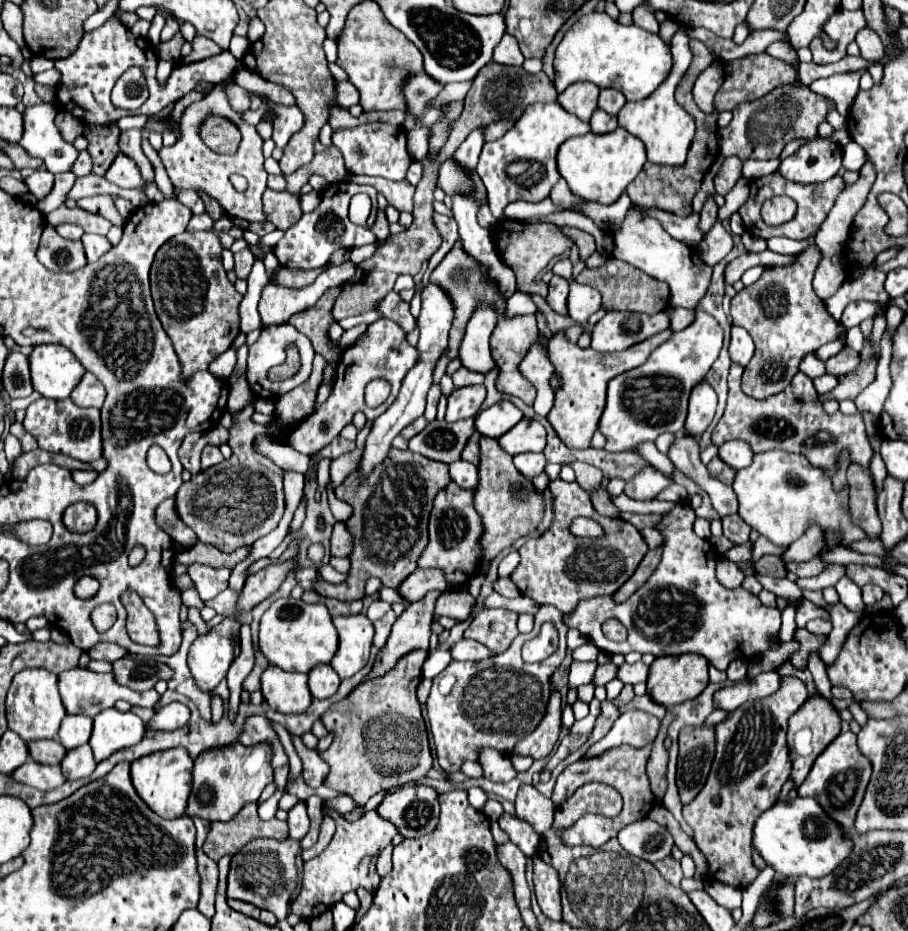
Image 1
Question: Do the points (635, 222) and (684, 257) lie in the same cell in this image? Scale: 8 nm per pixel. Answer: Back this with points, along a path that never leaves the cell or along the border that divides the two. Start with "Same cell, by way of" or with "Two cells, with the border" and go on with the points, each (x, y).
Same cell, by way of (658, 245)

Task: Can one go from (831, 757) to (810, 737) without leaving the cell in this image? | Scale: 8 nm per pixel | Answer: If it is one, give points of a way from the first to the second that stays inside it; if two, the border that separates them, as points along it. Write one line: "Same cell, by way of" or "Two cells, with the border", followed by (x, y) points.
Two cells, with the border (797, 789), (806, 781), (816, 758), (841, 733)

